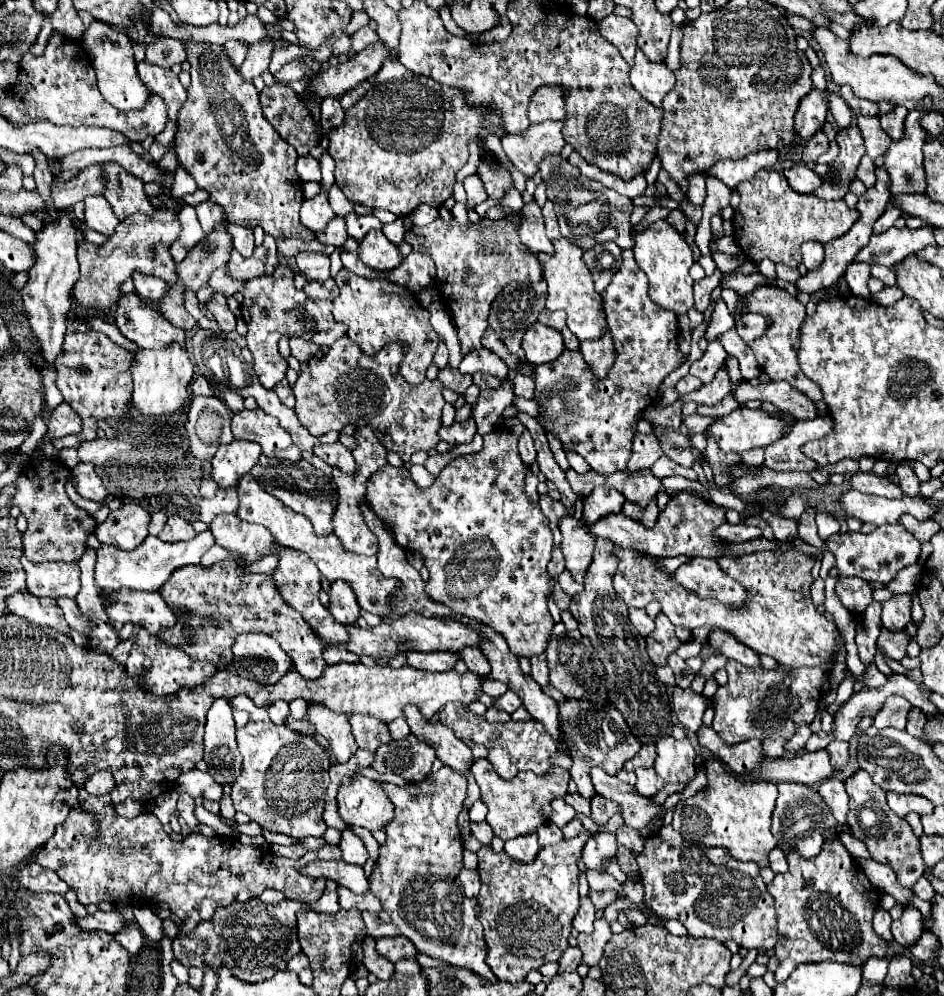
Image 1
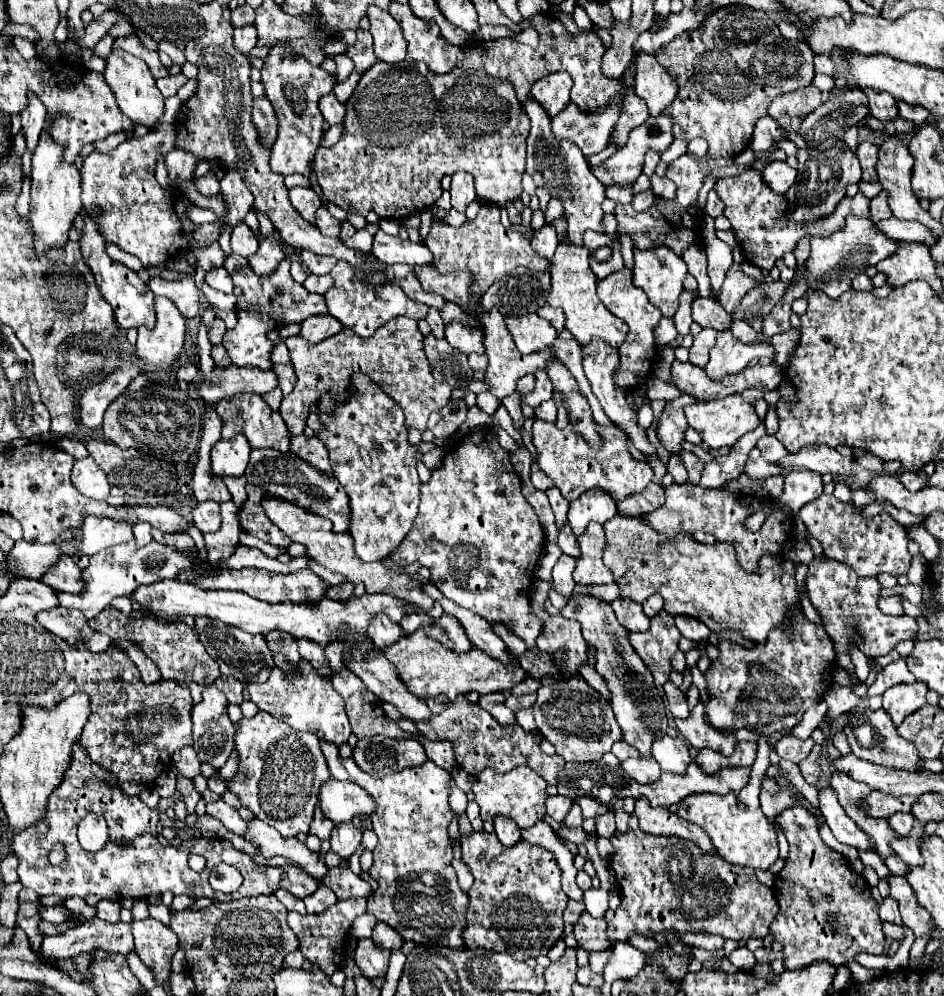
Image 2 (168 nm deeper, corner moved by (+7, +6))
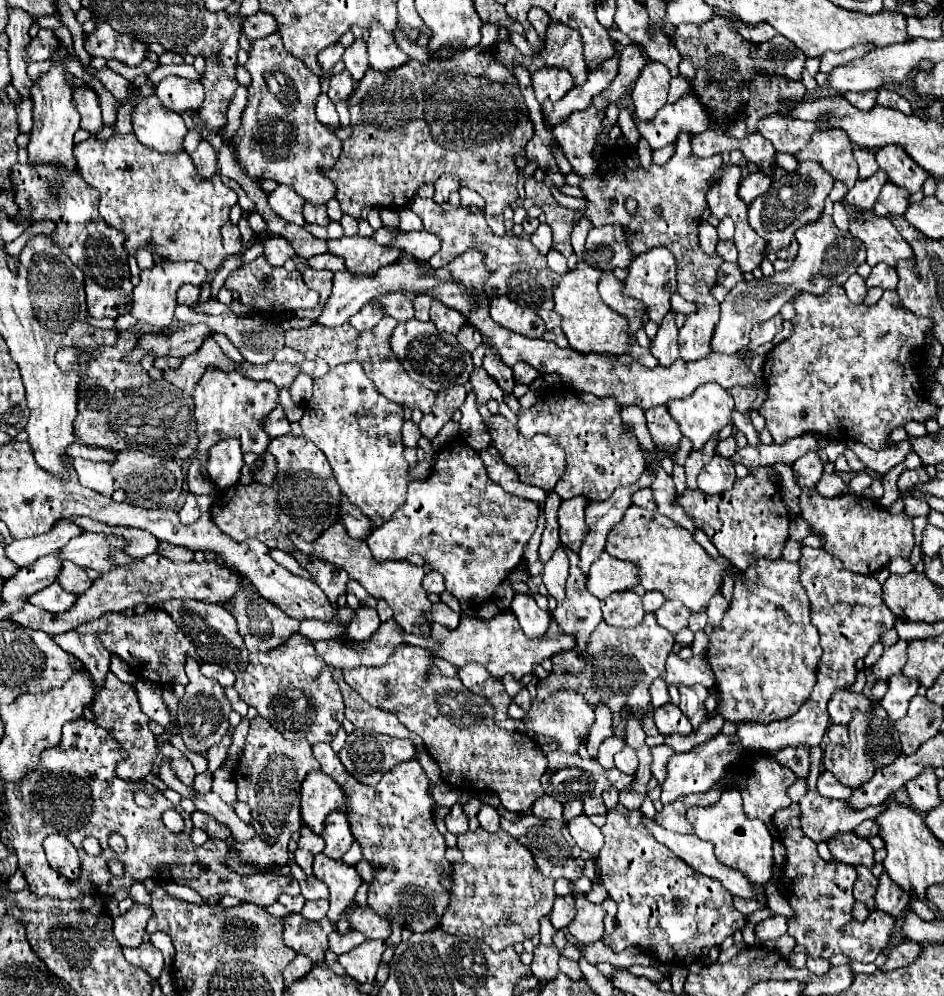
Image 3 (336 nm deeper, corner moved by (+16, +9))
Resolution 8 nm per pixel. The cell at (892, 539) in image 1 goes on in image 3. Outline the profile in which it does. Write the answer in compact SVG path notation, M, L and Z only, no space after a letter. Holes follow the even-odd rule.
M802 492L800 516L810 524L812 532L822 538L822 548L840 558L846 570L856 574L874 574L892 558L910 558L914 546L912 520L904 512L896 516L888 514L886 508L872 502L868 496L848 492L838 498L824 498L818 492Z

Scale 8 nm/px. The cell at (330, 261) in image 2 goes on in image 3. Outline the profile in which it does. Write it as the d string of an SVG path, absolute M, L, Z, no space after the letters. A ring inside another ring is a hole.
M316 254L312 258L306 260L310 268L314 270L330 270L330 272L340 272L344 270L344 260L340 256L334 256L334 254Z

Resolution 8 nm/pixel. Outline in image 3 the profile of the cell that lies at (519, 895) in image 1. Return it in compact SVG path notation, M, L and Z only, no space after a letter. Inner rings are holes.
M478 828L476 832L458 834L458 850L464 856L462 866L454 866L452 882L450 882L450 904L444 916L440 918L440 928L446 934L454 936L476 936L484 940L492 950L504 950L506 946L514 946L516 942L524 942L534 938L540 932L540 920L552 912L554 902L554 880L544 878L540 870L536 870L536 862L532 852L508 832L498 830L496 834Z

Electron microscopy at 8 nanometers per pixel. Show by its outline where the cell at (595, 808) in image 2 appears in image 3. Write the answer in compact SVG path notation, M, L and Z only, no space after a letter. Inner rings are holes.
M594 796L594 798L586 798L584 800L584 814L586 816L592 816L592 814L604 814L606 808L604 808L604 802L602 798Z

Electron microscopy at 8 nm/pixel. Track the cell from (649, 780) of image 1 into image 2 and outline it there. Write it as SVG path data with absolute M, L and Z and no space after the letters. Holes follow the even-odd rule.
M635 757L635 759L627 759L621 763L623 771L633 777L637 783L653 783L657 781L657 777L661 775L661 769L657 765L655 759L643 759L643 757Z

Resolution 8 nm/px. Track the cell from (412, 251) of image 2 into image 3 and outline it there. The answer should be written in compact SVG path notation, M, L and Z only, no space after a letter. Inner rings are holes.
M424 230L422 232L408 232L408 234L398 232L396 238L388 244L388 248L398 248L398 250L412 254L414 258L428 260L432 254L436 254L440 250L440 240L434 234L424 232Z

